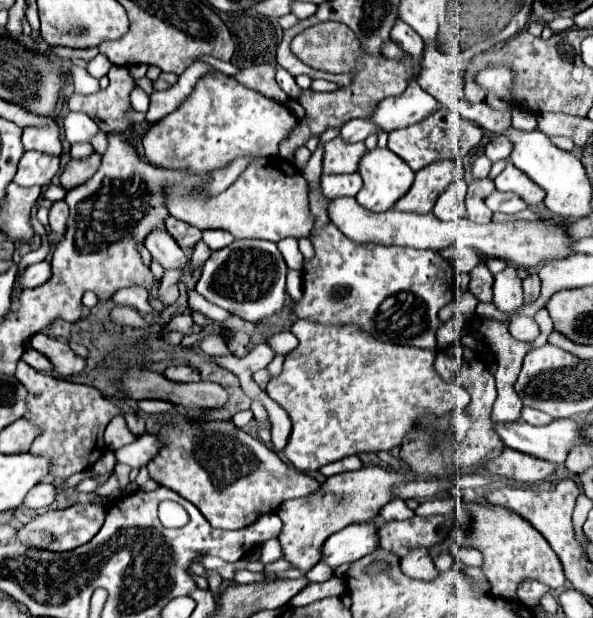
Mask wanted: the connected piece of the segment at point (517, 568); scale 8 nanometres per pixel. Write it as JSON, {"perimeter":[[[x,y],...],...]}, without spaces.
{"perimeter":[[[466,503],[466,509],[472,513],[472,529],[466,535],[468,547],[474,547],[482,553],[484,563],[480,565],[484,577],[490,581],[494,595],[504,599],[516,599],[518,585],[532,577],[550,589],[562,589],[566,583],[564,569],[560,565],[560,559],[548,545],[548,541],[520,515],[510,513],[504,507],[488,509],[484,505]]]}

